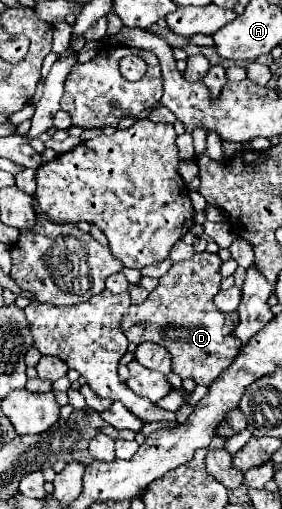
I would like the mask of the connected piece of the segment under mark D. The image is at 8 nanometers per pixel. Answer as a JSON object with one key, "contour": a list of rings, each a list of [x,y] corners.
{"contour":[[[195,253],[191,259],[173,263],[159,285],[141,305],[131,305],[123,315],[123,331],[135,345],[145,341],[163,345],[173,357],[173,373],[181,379],[191,377],[199,385],[211,385],[239,355],[239,339],[231,335],[235,315],[217,311],[213,297],[219,293],[221,259],[215,253]]]}

